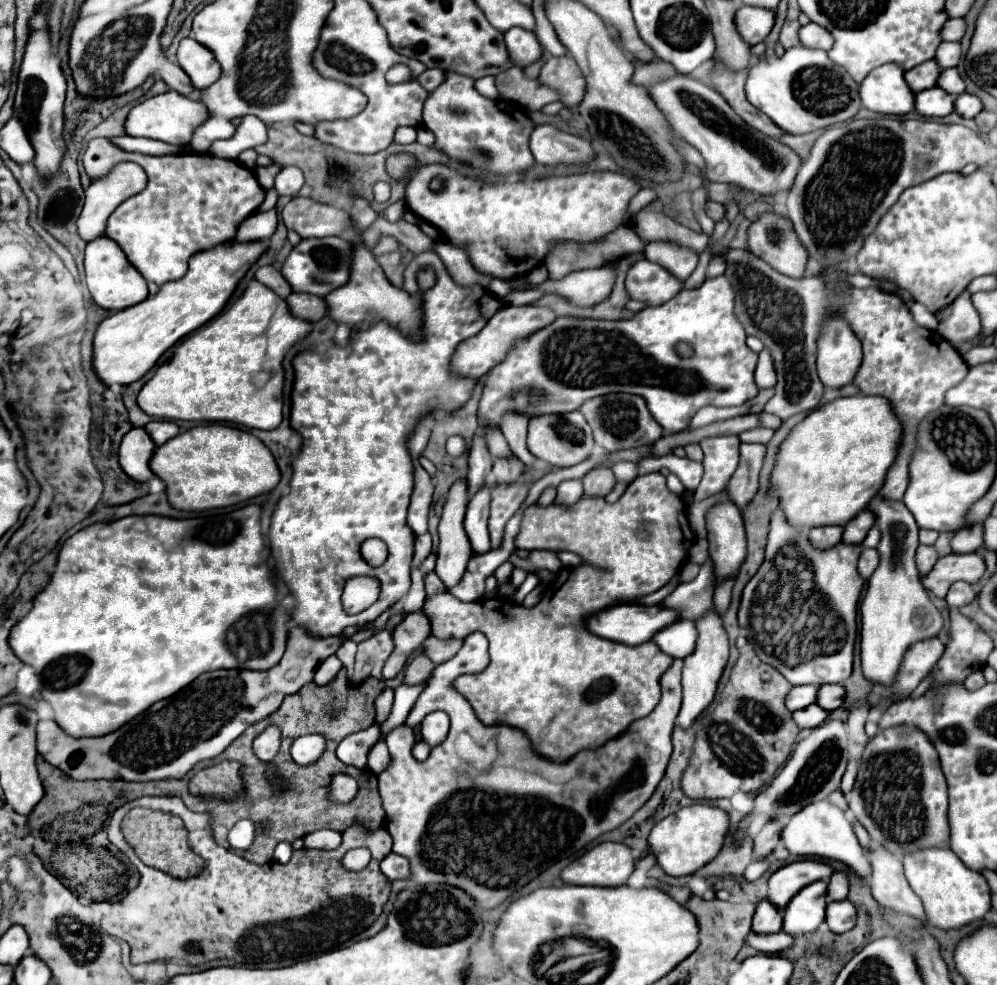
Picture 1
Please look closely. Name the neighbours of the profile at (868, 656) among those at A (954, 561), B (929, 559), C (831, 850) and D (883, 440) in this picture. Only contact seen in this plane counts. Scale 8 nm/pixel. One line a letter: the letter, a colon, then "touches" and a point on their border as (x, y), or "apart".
A: touches (924, 586)
B: touches (915, 562)
C: apart
D: touches (872, 499)

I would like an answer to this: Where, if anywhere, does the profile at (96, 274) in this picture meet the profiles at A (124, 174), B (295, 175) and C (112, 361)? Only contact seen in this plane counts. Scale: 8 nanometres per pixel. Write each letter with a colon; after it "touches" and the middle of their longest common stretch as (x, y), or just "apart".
A: touches (96, 238)
B: apart
C: touches (131, 305)

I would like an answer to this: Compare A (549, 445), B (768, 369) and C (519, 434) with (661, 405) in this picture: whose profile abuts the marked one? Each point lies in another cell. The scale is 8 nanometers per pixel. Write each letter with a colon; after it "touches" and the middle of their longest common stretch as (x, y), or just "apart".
A: touches (554, 413)
B: touches (754, 372)
C: touches (516, 413)

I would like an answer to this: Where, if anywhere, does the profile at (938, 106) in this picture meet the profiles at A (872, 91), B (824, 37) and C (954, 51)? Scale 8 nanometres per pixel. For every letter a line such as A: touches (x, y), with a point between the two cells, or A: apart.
A: touches (914, 101)
B: apart
C: apart

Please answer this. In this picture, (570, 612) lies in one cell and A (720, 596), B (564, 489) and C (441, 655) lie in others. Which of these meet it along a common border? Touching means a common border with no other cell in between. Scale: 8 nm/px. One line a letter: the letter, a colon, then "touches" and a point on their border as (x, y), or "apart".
A: apart
B: touches (570, 506)
C: touches (447, 639)

